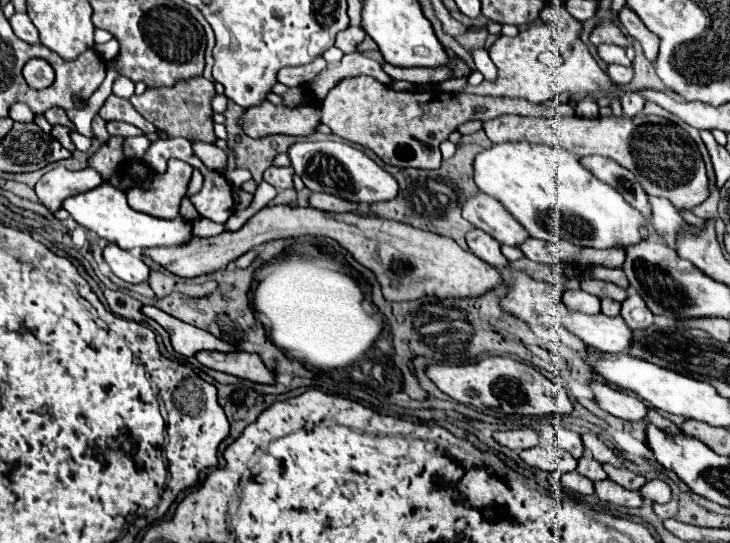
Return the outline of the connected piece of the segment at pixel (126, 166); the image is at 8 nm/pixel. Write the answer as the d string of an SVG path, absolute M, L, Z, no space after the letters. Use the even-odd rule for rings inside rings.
M170 159L168 162L168 168L163 174L156 174L152 170L148 170L140 160L126 160L120 168L122 174L134 178L136 186L128 190L128 204L132 210L138 210L138 212L144 212L148 216L154 216L154 218L162 218L162 220L172 220L178 216L178 208L180 208L180 200L182 196L185 196L187 187L190 182L193 168L188 163L178 159ZM140 182L144 182L148 188L146 190L140 190Z

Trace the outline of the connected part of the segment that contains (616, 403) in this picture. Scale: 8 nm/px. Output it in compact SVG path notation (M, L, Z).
M590 380L590 388L594 392L596 404L602 410L606 410L606 412L610 412L622 420L634 420L634 422L638 422L646 416L646 406L640 398L628 396L626 392L614 390L608 384L600 384L594 380Z

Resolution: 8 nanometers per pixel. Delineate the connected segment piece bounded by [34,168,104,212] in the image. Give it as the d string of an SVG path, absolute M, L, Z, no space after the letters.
M54 168L40 178L36 184L36 194L40 202L50 210L58 210L68 196L76 196L80 192L88 192L104 184L104 178L94 168L84 168L78 172L66 168Z

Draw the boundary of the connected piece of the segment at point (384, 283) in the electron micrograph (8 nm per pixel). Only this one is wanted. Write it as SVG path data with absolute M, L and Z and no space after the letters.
M266 206L256 212L238 232L224 232L212 238L194 238L172 248L148 248L142 254L150 256L176 276L194 278L218 268L226 268L238 256L264 242L294 236L326 236L336 240L356 258L356 262L374 272L388 302L406 302L422 296L478 296L502 282L500 272L494 266L482 262L472 252L462 250L450 238L378 216L362 216L356 212L332 214L300 206Z

